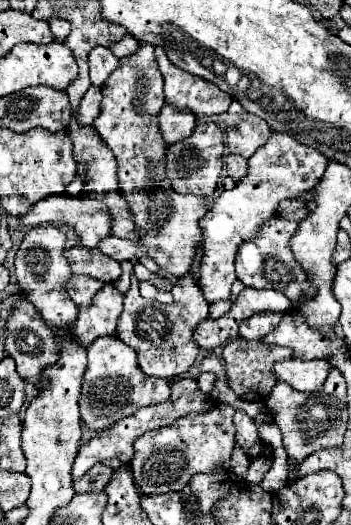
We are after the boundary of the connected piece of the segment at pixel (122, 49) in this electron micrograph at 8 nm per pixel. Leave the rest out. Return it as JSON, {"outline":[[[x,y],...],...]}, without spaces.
{"outline":[[[126,34],[122,40],[112,42],[112,44],[110,44],[110,50],[112,50],[112,54],[116,54],[118,58],[124,58],[124,56],[134,54],[134,52],[138,50],[138,46],[140,46],[140,42],[134,40],[130,34]]]}

